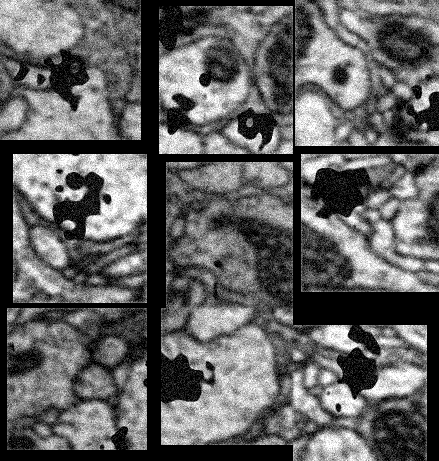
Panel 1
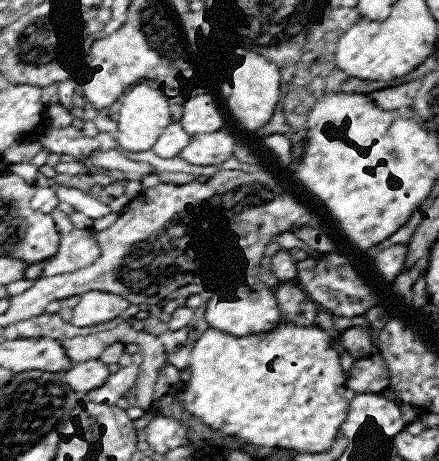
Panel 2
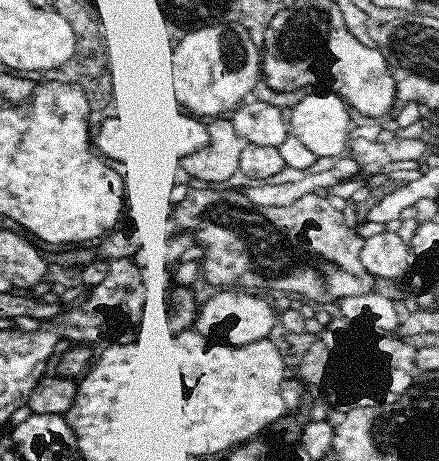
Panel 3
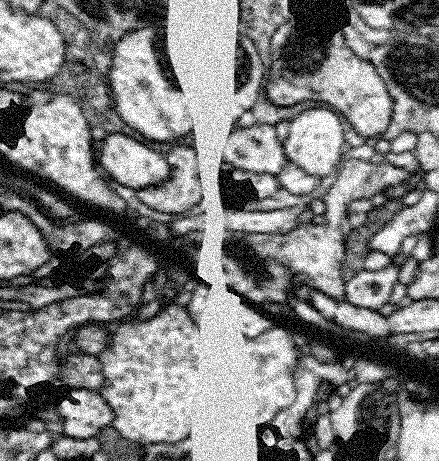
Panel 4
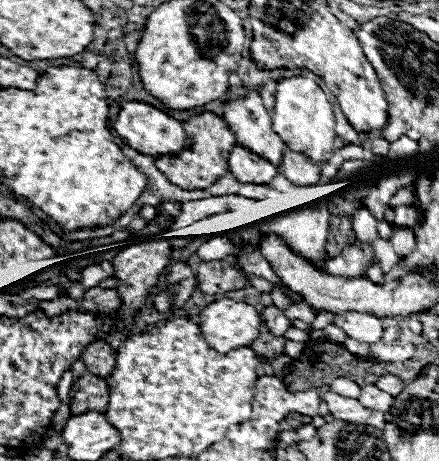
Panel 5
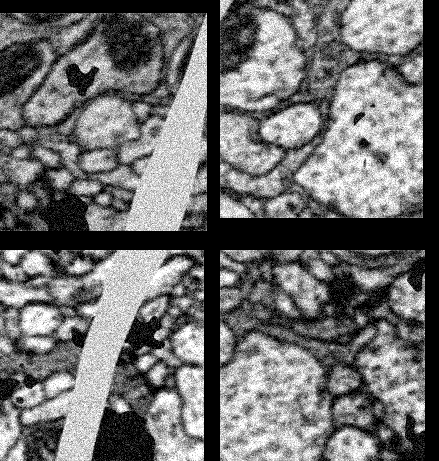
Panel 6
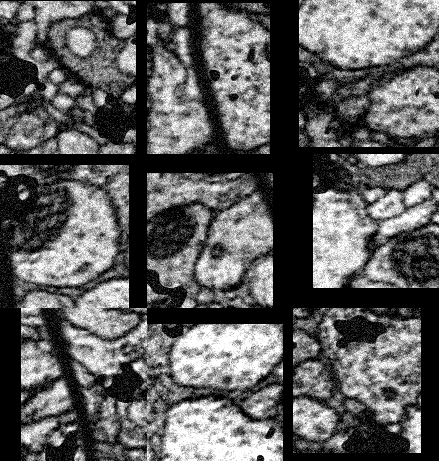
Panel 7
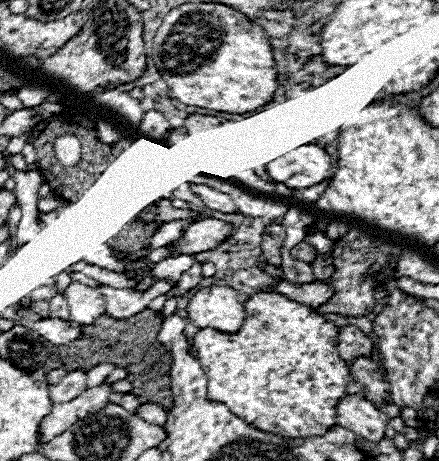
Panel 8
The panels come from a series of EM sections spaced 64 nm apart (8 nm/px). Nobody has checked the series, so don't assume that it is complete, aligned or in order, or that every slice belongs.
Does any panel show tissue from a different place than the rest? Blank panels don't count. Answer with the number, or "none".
none

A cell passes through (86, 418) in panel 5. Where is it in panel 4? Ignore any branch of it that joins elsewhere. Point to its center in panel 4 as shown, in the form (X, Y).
(85, 412)

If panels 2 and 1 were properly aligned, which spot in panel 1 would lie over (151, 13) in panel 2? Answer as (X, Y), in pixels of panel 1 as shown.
(301, 17)

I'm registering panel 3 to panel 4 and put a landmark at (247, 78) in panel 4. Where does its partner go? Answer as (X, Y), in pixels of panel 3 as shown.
(247, 61)

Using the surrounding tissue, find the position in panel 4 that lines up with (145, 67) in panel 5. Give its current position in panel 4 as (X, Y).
(118, 93)

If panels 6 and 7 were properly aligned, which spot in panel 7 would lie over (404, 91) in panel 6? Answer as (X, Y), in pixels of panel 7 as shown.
(239, 429)

